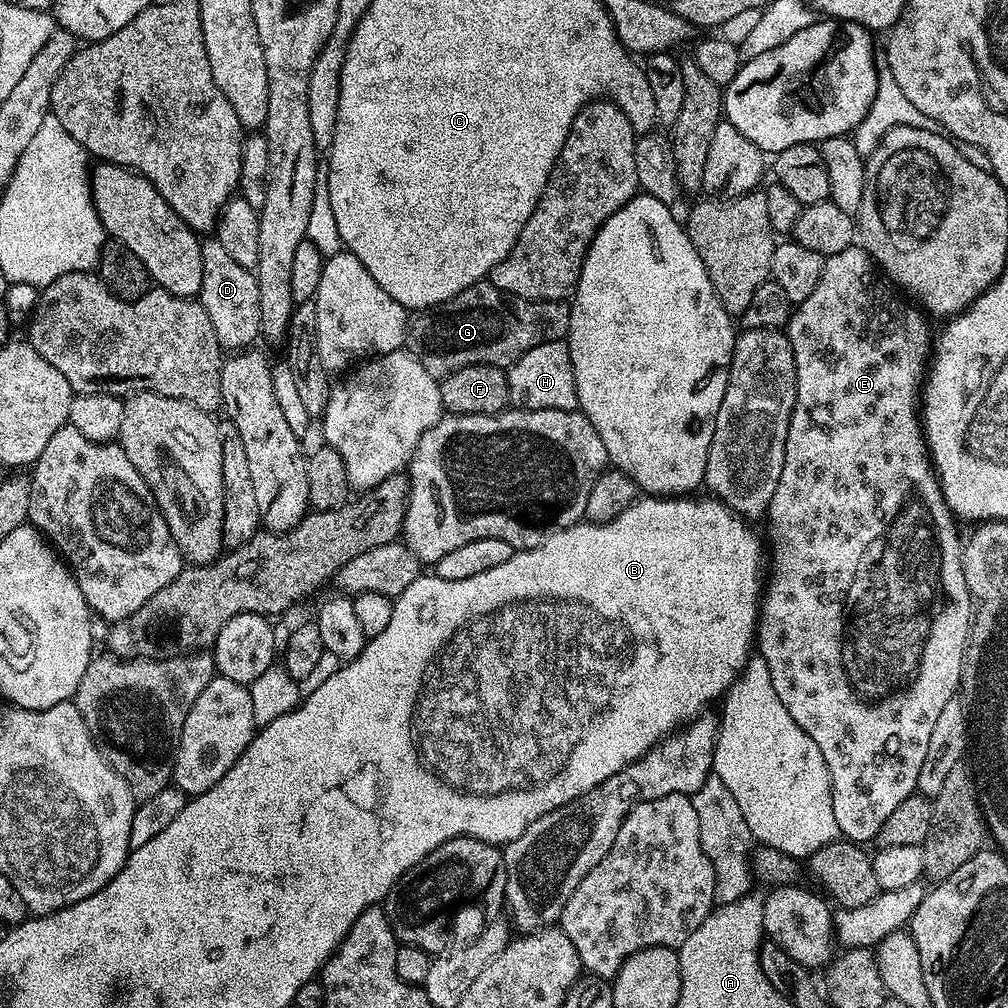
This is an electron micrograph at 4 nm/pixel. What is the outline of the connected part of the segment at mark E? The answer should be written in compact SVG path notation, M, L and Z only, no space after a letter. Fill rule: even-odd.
M853 246L844 250L838 250L838 254L827 257L822 266L822 278L818 278L818 286L814 286L814 294L810 294L810 298L806 298L802 303L795 305L794 311L788 317L786 325L786 335L790 346L794 350L794 366L796 367L796 401L794 402L794 410L790 418L790 430L788 431L788 441L786 442L786 450L784 451L784 461L782 462L782 478L778 478L778 486L774 490L774 498L770 498L770 506L766 513L766 521L768 520L768 536L772 539L772 548L770 544L770 564L772 560L772 577L767 577L766 583L762 588L760 597L760 614L756 625L755 643L758 645L758 654L766 662L766 666L770 666L770 682L774 682L774 690L778 693L778 698L782 698L782 706L786 706L786 710L790 714L790 718L794 718L794 722L798 722L798 726L802 726L802 730L814 742L814 746L818 746L818 750L822 750L822 758L824 759L824 769L828 771L828 783L832 785L832 801L834 802L834 822L838 822L838 830L840 836L845 840L851 840L852 843L861 846L867 845L869 842L875 841L878 830L882 830L882 822L886 822L886 818L890 818L890 813L894 811L901 802L906 802L908 796L916 792L916 783L918 782L918 770L922 770L922 762L926 759L926 749L930 743L930 733L934 730L934 725L937 721L936 715L942 712L946 706L946 702L950 702L952 696L955 695L959 686L960 675L962 674L962 666L964 665L964 657L960 653L961 644L968 636L969 630L972 629L972 599L968 593L966 586L966 574L964 573L964 558L962 555L962 536L956 533L957 521L954 519L948 503L944 501L944 492L940 489L940 478L936 474L936 469L933 468L931 459L928 455L928 445L924 439L922 431L922 416L918 411L918 405L922 400L922 381L926 376L926 365L930 360L930 353L934 348L934 332L928 329L929 317L925 315L919 307L911 308L907 304L907 299L899 300L895 296L897 293L882 279L881 273L878 271L878 265L869 252L863 246Z

